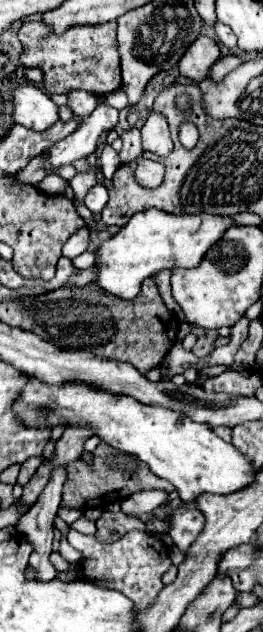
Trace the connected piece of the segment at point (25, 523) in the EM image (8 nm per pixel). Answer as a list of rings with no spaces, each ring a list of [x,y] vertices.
[[[56,468],[52,470],[52,478],[44,492],[40,494],[38,502],[22,514],[22,518],[16,524],[16,530],[22,532],[22,536],[32,544],[32,556],[30,566],[38,570],[38,580],[52,580],[56,578],[56,570],[52,568],[48,556],[52,552],[52,530],[54,530],[54,516],[58,512],[60,500],[62,500],[62,484],[66,480],[66,470]]]

